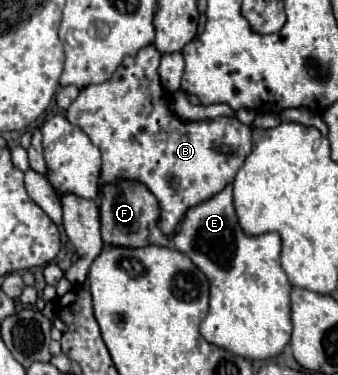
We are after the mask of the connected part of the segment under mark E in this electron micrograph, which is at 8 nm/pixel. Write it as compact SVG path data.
M231 185L211 199L187 209L175 229L173 245L185 253L209 279L209 313L201 321L201 335L239 357L271 359L277 357L291 339L289 291L291 283L281 269L279 233L249 237L235 215Z

